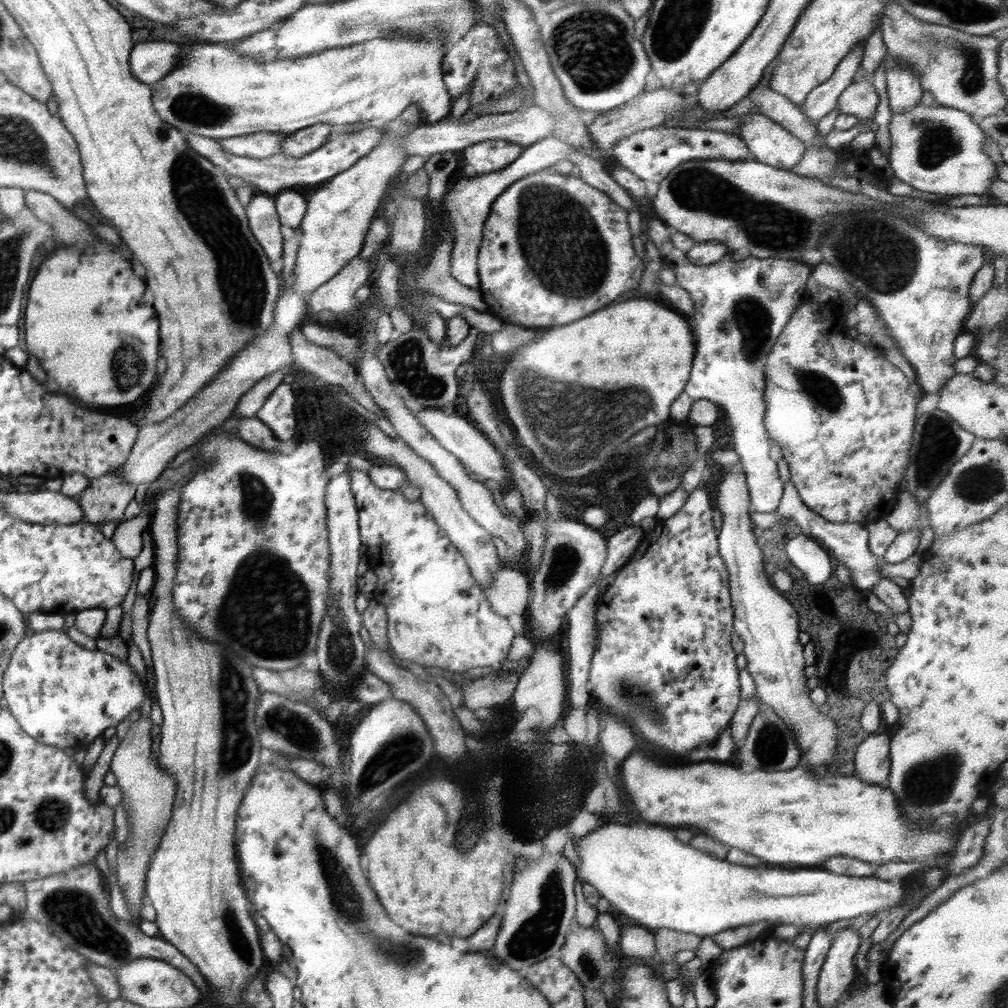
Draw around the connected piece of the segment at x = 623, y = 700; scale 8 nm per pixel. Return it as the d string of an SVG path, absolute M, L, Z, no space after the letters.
M707 478L703 480L686 498L684 506L676 512L676 515L657 521L654 530L645 533L645 537L634 551L630 560L616 572L616 578L612 585L604 589L597 600L596 624L598 629L598 642L594 651L589 672L589 682L592 698L601 704L602 711L609 712L629 722L631 729L639 738L639 732L646 736L648 742L654 742L654 746L660 746L662 752L676 756L688 756L692 749L702 745L711 745L717 742L723 731L734 716L739 701L741 690L739 683L739 668L736 666L736 653L732 650L731 634L733 633L734 611L731 605L729 591L729 574L726 563L719 553L719 531L714 528L714 510L712 498L706 491Z

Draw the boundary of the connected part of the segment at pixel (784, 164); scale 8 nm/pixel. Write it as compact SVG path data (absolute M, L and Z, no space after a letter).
M757 111L742 115L739 137L748 145L752 160L776 169L790 169L803 159L807 147L783 126Z

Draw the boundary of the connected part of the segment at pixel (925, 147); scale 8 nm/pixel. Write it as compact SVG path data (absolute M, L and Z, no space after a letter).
M920 102L908 112L891 110L891 114L889 133L892 145L888 158L894 175L902 182L910 184L922 192L946 194L948 198L976 198L978 196L983 199L988 194L988 187L992 181L995 181L995 178L998 178L997 166L982 151L988 136L972 120L972 116L967 112L948 108L941 104L926 107Z

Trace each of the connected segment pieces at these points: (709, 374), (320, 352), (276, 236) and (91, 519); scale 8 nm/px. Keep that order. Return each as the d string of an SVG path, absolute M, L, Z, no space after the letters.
M660 219L650 220L645 233L654 243L661 258L676 274L676 284L680 285L694 302L694 316L690 320L696 326L696 352L693 358L691 374L684 391L670 405L669 418L673 422L686 422L691 405L702 398L722 406L728 413L728 422L732 426L731 449L740 457L742 472L747 476L746 482L750 503L759 513L774 512L780 505L783 495L783 483L778 475L776 462L770 457L772 441L766 434L764 424L764 371L772 346L782 334L784 327L795 314L796 309L807 300L806 283L812 267L802 261L782 258L756 258L746 256L742 261L719 260L702 266L689 262L687 253L678 250L671 241L667 224Z
M300 326L290 331L289 343L292 347L292 354L295 360L295 369L313 374L313 376L322 381L322 383L342 387L342 389L347 392L348 396L350 396L366 410L372 412L376 412L378 410L382 411L382 409L374 403L372 395L370 395L368 390L366 390L366 387L364 387L364 383L362 383L357 370L352 368L348 362L342 360L342 358L336 355L333 350L306 340L306 337L302 334Z
M255 193L245 208L250 230L264 249L276 274L283 271L283 239L281 222L276 212L275 200L270 196Z
M118 469L106 473L100 478L90 481L89 485L77 496L76 501L82 510L82 521L96 526L97 522L118 522L124 524L124 511L130 501L135 498L136 487L127 483L119 474Z

